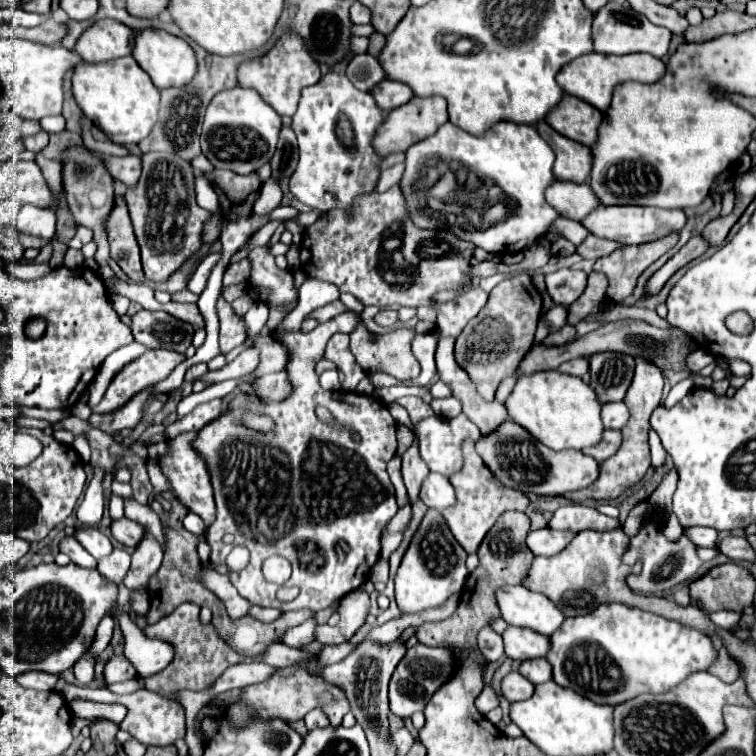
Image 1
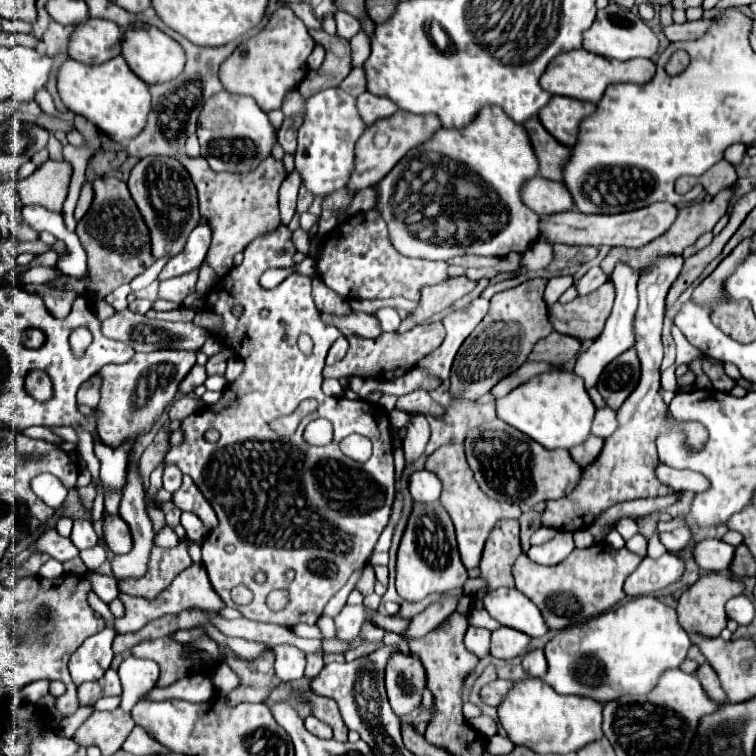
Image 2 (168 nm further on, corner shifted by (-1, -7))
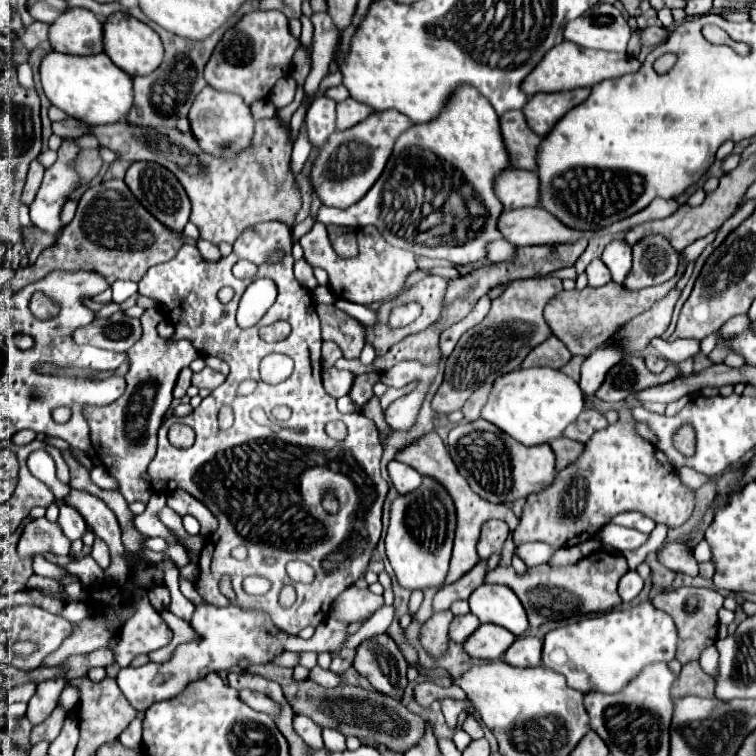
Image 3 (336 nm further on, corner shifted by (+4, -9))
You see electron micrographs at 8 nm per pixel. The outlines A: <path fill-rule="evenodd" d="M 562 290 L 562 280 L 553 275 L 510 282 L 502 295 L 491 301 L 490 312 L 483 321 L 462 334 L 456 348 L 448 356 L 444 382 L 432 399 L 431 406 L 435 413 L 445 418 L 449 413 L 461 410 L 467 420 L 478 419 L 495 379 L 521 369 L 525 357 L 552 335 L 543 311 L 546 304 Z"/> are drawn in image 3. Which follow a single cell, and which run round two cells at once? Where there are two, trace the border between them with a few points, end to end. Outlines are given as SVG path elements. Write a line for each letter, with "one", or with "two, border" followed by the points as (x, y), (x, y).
A: two, border (493, 382), (486, 381), (477, 387), (467, 398), (461, 410)

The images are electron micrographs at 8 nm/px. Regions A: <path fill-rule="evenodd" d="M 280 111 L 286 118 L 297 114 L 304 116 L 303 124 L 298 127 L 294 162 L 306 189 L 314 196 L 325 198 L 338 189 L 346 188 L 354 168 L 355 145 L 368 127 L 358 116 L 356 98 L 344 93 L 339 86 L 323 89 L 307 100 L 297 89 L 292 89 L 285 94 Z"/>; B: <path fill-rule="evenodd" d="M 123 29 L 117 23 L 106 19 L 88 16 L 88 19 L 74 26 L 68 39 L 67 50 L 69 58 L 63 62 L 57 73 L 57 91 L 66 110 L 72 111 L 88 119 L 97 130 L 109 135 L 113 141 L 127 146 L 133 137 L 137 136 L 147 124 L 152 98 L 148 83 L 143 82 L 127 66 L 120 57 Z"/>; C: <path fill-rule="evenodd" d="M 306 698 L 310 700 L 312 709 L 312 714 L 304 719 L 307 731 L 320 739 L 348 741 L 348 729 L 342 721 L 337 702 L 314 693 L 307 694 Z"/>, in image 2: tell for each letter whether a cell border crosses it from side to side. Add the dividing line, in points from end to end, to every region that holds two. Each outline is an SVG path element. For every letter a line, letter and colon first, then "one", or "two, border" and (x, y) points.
A: one
B: two, border (119, 56), (113, 56), (96, 64), (86, 64), (74, 58), (69, 58)
C: two, border (312, 714), (328, 726), (332, 731), (332, 737)

